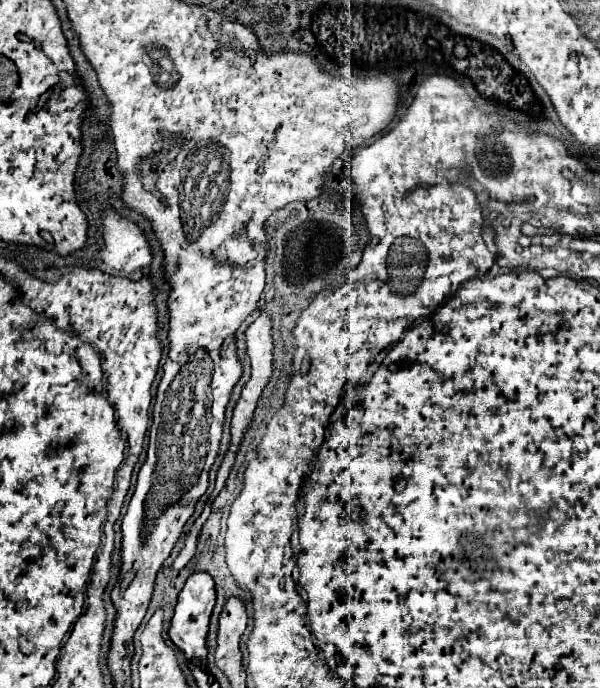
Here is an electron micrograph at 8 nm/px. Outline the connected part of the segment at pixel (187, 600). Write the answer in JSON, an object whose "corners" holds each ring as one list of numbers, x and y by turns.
{"corners":[[206,572,190,574,184,588,178,594,176,612,172,616,172,626,168,632,170,640,186,654,188,660,200,658,202,662,206,662,206,634,208,634,208,622,210,622,214,602,216,602,216,592,214,592,212,576]]}

